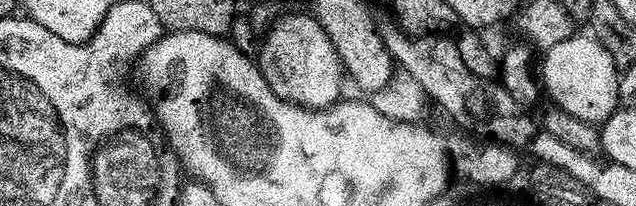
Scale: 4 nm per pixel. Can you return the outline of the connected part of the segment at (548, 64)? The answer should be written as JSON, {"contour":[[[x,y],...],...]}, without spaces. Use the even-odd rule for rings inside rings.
{"contour":[[[574,34],[566,38],[566,42],[558,42],[558,46],[550,46],[543,53],[544,61],[538,64],[538,79],[542,85],[545,97],[553,100],[555,107],[566,114],[574,114],[574,118],[585,120],[597,126],[603,125],[605,120],[612,117],[620,104],[620,72],[617,69],[614,58],[602,50],[602,46],[591,35]]]}

